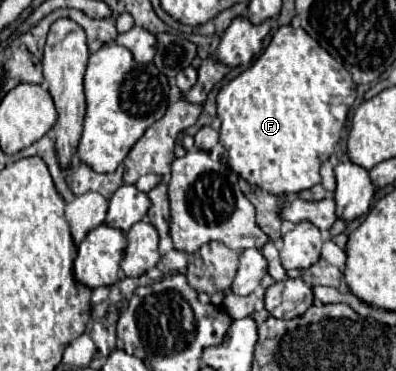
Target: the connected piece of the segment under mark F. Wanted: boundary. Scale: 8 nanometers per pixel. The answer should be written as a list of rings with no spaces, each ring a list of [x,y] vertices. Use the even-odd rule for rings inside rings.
[[[280,26],[272,36],[272,42],[262,52],[254,64],[240,76],[224,84],[216,96],[218,118],[222,120],[220,144],[226,150],[226,160],[230,168],[270,194],[302,192],[320,182],[320,164],[334,154],[340,140],[340,130],[344,128],[348,116],[348,102],[352,96],[352,76],[350,72],[334,60],[312,36],[302,28]]]

